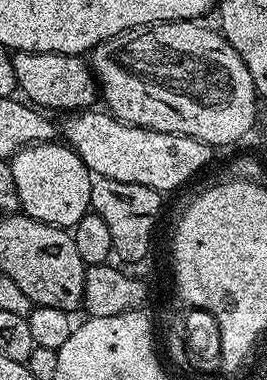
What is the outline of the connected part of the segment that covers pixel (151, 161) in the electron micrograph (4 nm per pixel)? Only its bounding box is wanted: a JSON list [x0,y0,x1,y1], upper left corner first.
[63,108,215,192]

